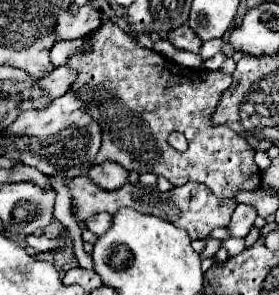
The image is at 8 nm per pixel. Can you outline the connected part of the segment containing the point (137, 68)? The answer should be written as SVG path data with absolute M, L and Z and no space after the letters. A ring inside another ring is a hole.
M104 23L96 31L88 35L92 43L92 51L78 53L68 59L68 67L78 71L78 79L72 87L72 91L86 103L92 117L102 127L102 147L98 151L98 157L94 163L102 161L116 161L128 171L138 173L156 173L166 177L174 187L186 185L188 181L204 183L216 197L220 199L232 199L240 191L258 191L262 177L260 169L254 163L254 149L246 143L244 137L238 137L230 127L226 125L210 125L210 117L214 115L214 109L218 107L218 101L222 93L230 87L232 77L222 71L192 71L184 69L170 59L162 57L160 53L152 49L140 47L136 41L130 39L128 33L124 33L116 23ZM172 131L182 131L188 139L188 151L180 153L172 149L166 143L166 137Z

